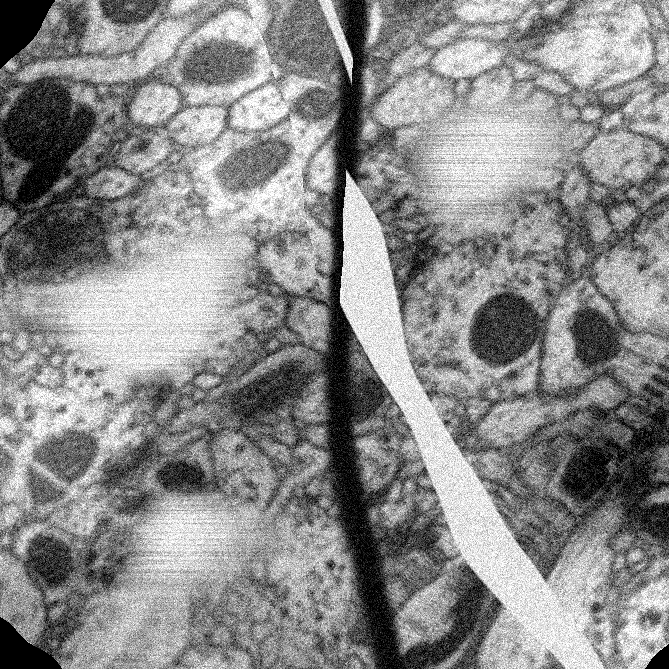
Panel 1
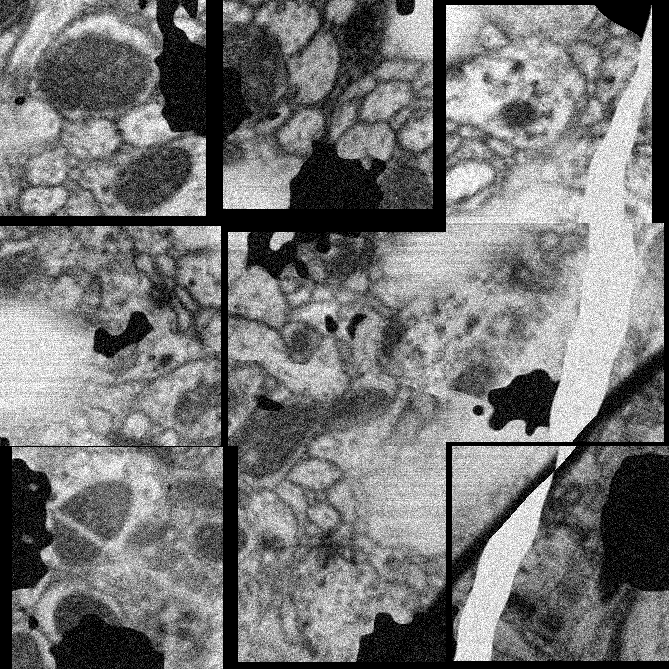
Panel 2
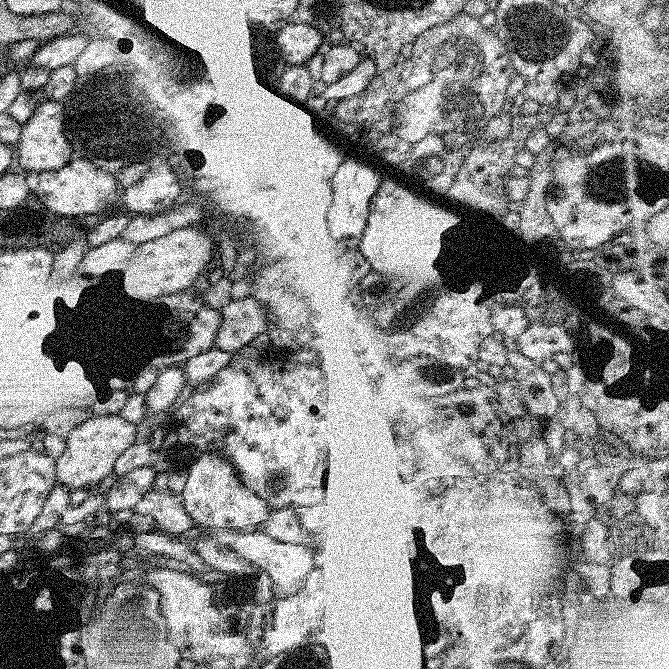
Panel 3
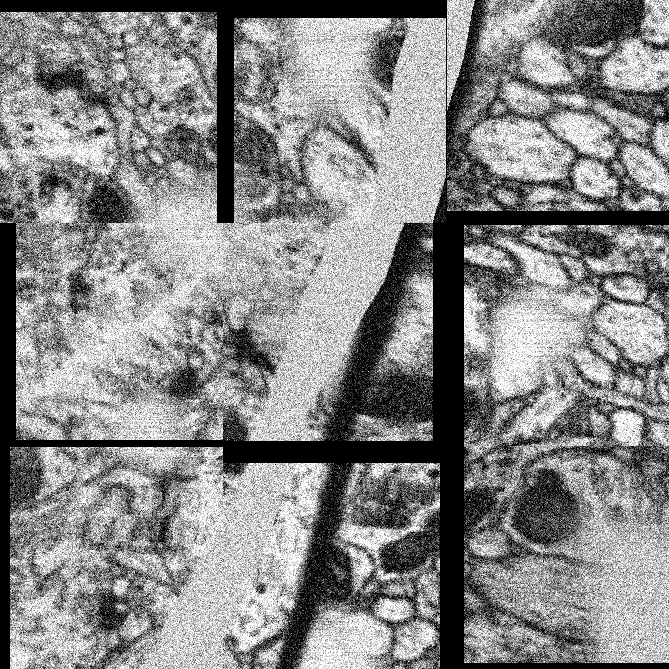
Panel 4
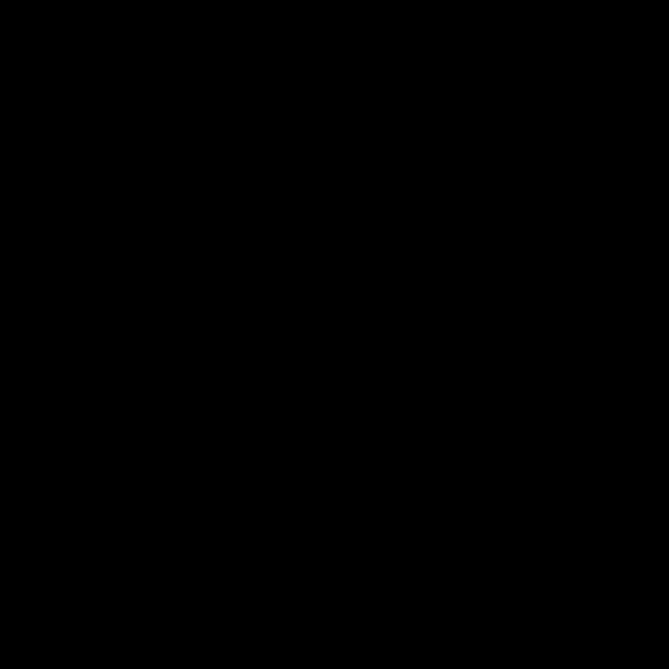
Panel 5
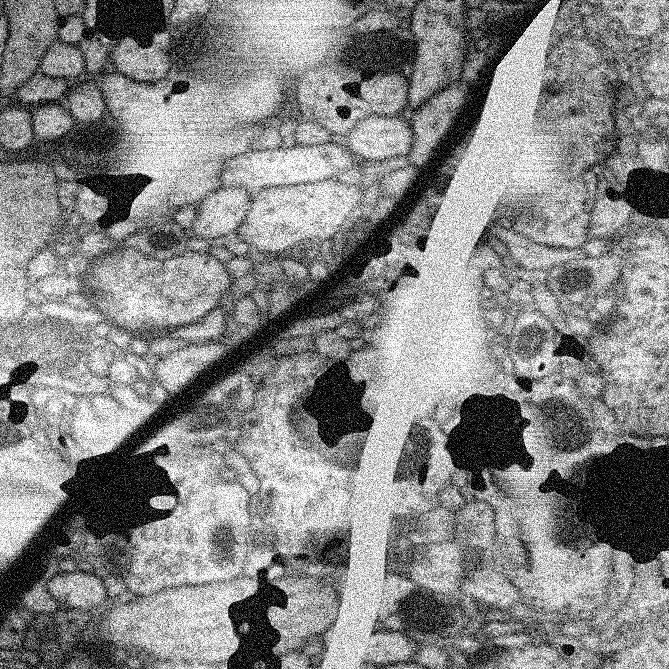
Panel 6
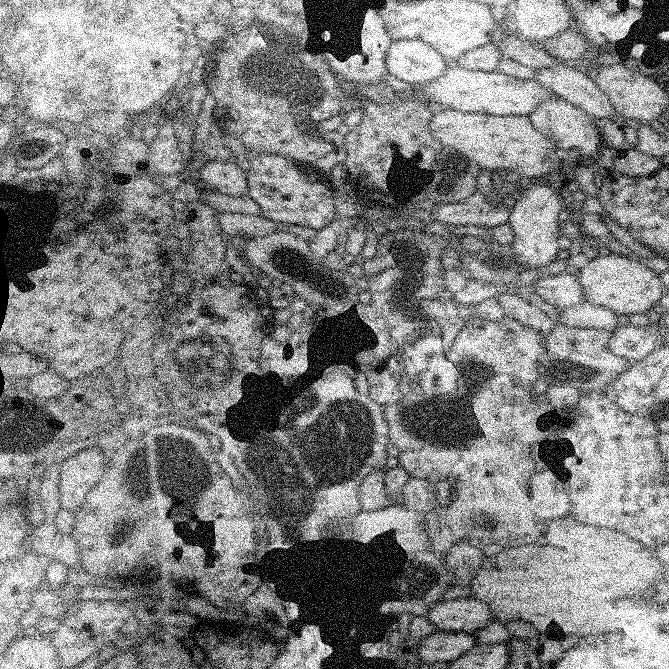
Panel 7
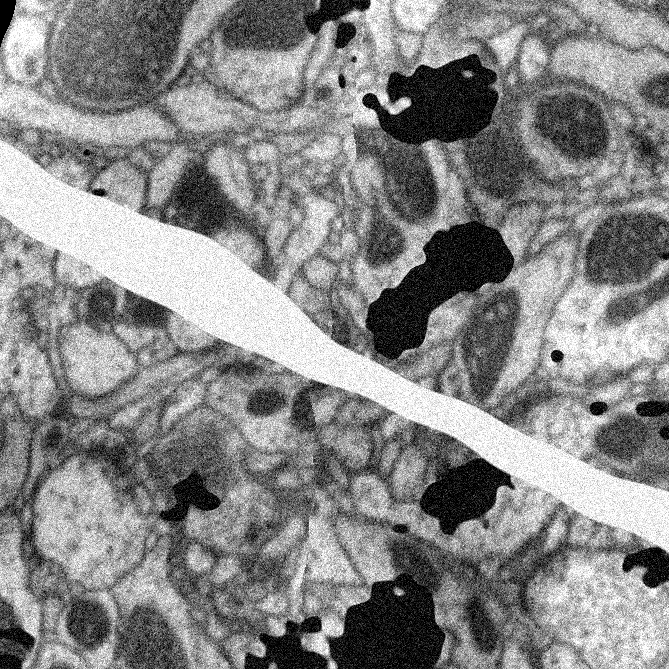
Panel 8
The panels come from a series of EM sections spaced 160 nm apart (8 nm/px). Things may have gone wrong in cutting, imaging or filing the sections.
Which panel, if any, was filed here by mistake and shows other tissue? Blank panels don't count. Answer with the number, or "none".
8

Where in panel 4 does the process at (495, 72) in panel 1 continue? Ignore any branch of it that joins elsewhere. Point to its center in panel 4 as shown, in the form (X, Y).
(593, 179)

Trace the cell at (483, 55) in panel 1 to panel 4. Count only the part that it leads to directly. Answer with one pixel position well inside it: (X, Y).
(583, 131)

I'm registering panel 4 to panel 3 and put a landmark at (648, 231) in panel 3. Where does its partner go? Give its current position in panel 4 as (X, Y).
(24, 158)

